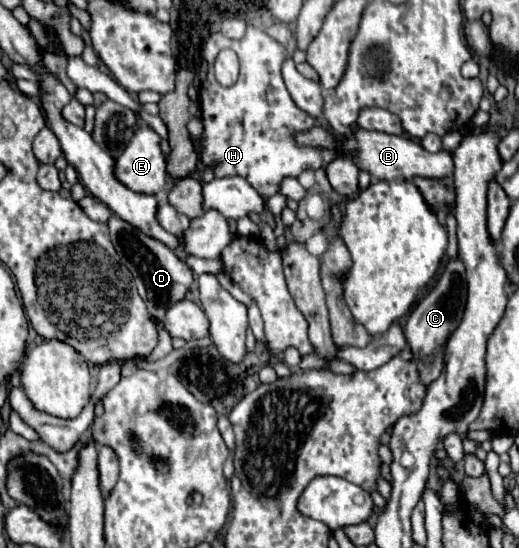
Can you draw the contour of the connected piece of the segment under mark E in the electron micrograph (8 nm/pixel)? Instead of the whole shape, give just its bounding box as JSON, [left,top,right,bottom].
[114,128,166,194]

